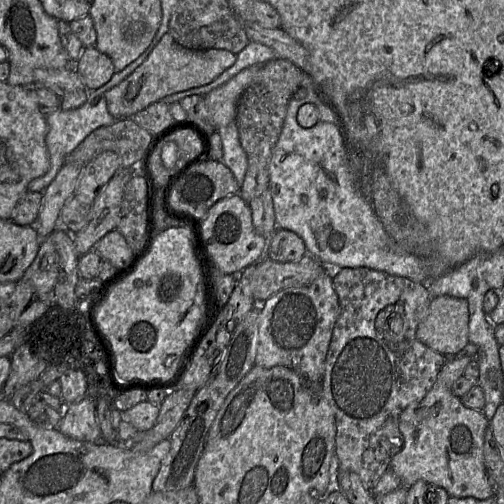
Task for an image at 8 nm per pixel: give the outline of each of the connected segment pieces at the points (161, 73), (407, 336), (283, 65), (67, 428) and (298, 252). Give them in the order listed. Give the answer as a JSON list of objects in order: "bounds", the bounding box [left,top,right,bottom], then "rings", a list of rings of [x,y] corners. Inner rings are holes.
[{"bounds":[105,33,237,119],"rings":[[[167,33],[130,76],[105,93],[109,113],[116,119],[132,118],[167,96],[207,85],[234,65],[237,56],[224,49],[193,50],[178,44]]]},{"bounds":[322,268,447,489],"rings":[[[368,268],[335,269],[333,287],[340,304],[340,315],[333,329],[325,361],[322,393],[334,412],[335,454],[340,469],[358,474],[364,487],[372,489],[389,469],[392,458],[403,447],[399,417],[404,409],[421,401],[434,385],[447,357],[416,339],[419,324],[429,310],[428,283],[389,275]]]},{"bounds":[236,58,303,203],"rings":[[[276,58],[263,64],[255,81],[241,95],[236,114],[239,140],[247,155],[248,167],[240,196],[249,203],[269,190],[269,166],[280,137],[290,100],[301,87],[303,71],[292,62]]]},{"bounds":[58,396,104,442],"rings":[[[87,396],[65,407],[58,429],[74,440],[104,442],[96,416],[95,401]]]},{"bounds":[266,229,307,262],"rings":[[[277,229],[268,240],[266,257],[281,262],[299,262],[307,254],[304,241],[296,233]]]}]

